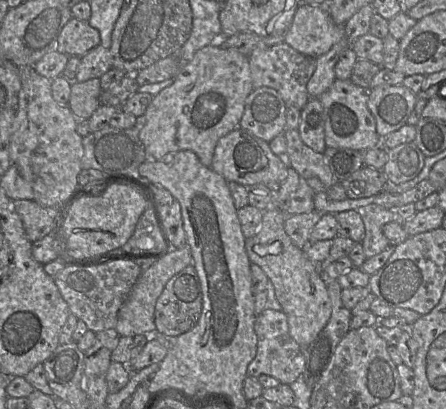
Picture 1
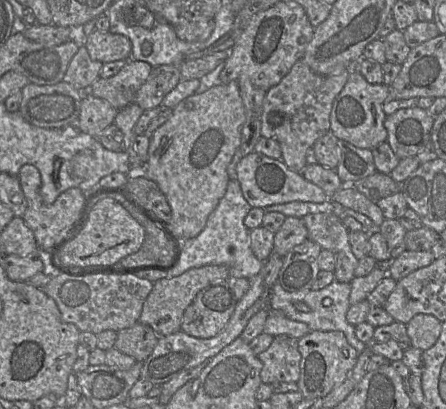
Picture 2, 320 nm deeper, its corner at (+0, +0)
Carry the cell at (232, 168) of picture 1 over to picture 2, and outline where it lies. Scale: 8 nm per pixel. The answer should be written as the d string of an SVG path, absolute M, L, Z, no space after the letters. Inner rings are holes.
M252 152L238 162L236 172L243 196L252 207L265 208L293 201L322 203L329 199L319 186L290 169L282 159Z

